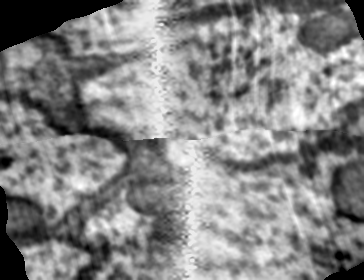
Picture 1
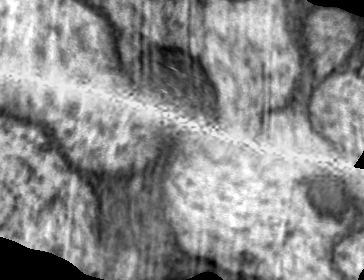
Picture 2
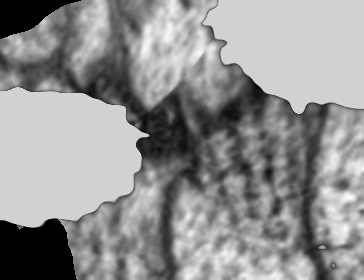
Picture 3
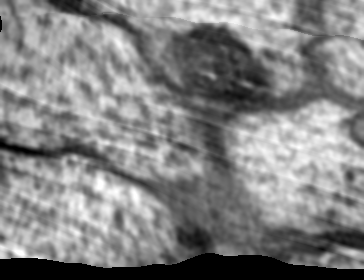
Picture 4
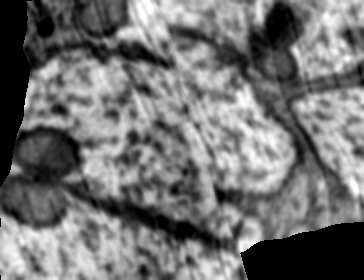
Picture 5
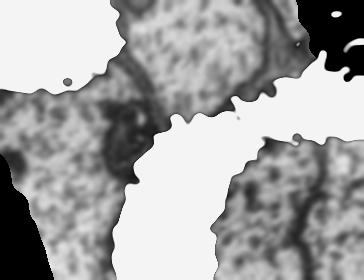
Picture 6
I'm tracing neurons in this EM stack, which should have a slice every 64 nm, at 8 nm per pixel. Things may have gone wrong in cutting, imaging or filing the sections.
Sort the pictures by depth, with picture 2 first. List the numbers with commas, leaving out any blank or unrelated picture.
2, 4, 6, 3, 1, 5

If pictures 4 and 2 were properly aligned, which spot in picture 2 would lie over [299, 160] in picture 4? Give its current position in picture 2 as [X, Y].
[246, 206]

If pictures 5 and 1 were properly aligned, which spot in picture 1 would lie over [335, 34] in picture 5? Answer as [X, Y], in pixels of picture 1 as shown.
[111, 249]

